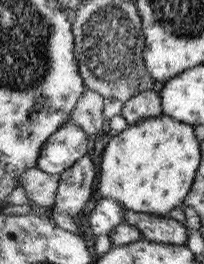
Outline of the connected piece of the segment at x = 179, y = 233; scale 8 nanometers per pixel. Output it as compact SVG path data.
M131 209L125 211L125 222L135 225L146 239L166 244L184 244L186 226L170 216L140 213Z

